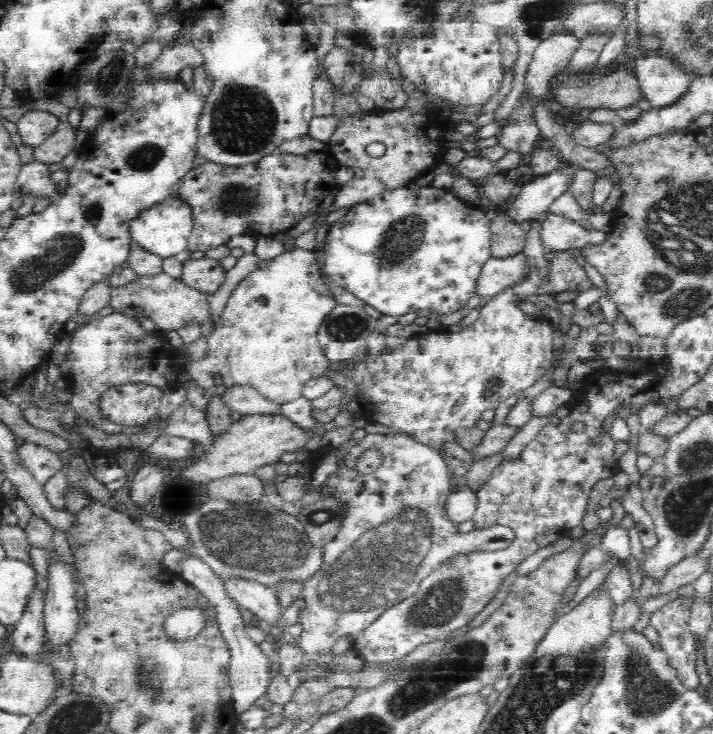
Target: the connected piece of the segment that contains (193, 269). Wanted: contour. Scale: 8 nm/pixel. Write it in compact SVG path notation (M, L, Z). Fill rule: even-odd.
M190 257L182 263L181 280L205 293L213 294L223 282L223 272L217 260L208 257Z

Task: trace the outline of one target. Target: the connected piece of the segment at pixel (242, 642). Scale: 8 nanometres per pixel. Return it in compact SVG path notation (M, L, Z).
M194 555L192 558L186 558L182 562L181 577L184 577L189 583L192 583L199 591L208 599L208 602L213 606L215 610L215 619L219 624L220 630L224 635L224 640L230 647L231 662L229 666L229 685L231 688L231 701L233 702L232 711L236 713L237 717L240 714L244 714L255 706L256 700L265 694L267 686L270 680L270 663L273 658L268 658L260 649L260 647L250 639L246 633L246 628L243 623L243 615L240 614L240 603L230 595L228 587L226 587L226 581L217 576L202 560Z

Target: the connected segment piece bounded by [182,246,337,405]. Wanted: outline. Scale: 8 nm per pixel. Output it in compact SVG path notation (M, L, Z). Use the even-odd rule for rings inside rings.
M292 246L292 248L282 254L262 259L252 272L249 272L242 280L238 281L238 284L234 287L234 290L232 290L232 293L230 294L222 313L218 317L218 320L213 322L214 328L212 332L210 332L210 336L207 337L207 355L202 360L193 360L187 363L183 366L182 370L188 374L189 379L203 387L205 390L214 385L214 375L219 374L227 384L236 383L249 384L250 386L253 386L262 396L264 396L264 398L267 398L278 405L291 400L296 400L296 398L300 398L302 387L306 382L308 382L308 380L324 375L328 368L332 366L333 360L326 356L324 345L320 343L319 330L324 320L327 319L327 316L332 312L336 305L337 303L328 289L328 285L322 281L320 268L318 267L318 261L316 260L314 251Z

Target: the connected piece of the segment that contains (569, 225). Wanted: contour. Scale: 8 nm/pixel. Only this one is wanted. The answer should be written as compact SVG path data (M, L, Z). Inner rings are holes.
M550 213L541 228L539 241L543 244L543 246L545 246L544 248L550 250L579 248L579 246L584 246L584 244L588 244L589 246L600 246L602 242L604 243L608 240L608 234L611 234L610 231L611 228L598 231L586 231L581 226L575 224L575 222L572 222L562 216Z

